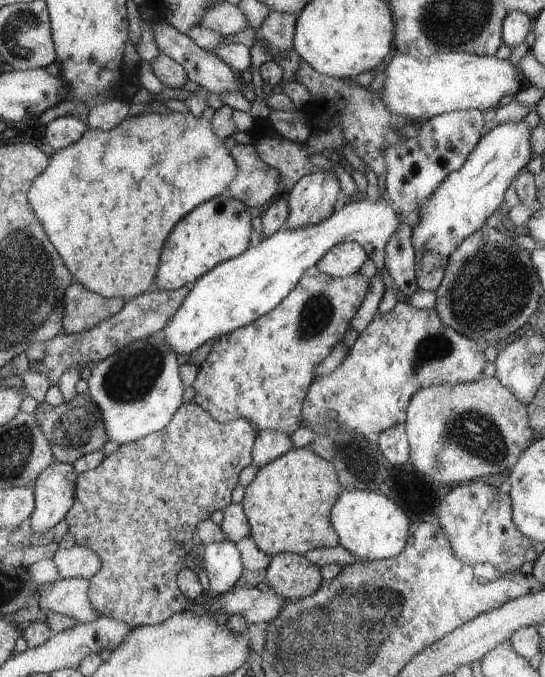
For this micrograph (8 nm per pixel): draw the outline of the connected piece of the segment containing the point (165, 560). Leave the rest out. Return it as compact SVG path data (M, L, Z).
M192 400L183 404L164 429L151 433L147 437L137 439L135 442L120 445L120 448L112 452L110 456L105 456L100 466L78 474L75 505L72 506L65 520L66 524L68 524L69 532L76 539L76 545L94 550L103 562L99 573L90 580L91 589L89 590L91 604L99 613L99 616L127 623L130 627L158 625L171 618L172 614L183 612L190 605L186 596L179 590L178 575L180 570L186 568L184 558L191 555L190 550L196 550L199 560L201 560L204 544L197 536L196 526L198 522L210 519L211 515L217 510L224 511L226 506L232 502L230 496L232 496L234 486L238 484L238 472L242 472L252 462L254 454L252 444L254 444L256 438L256 428L248 420L234 420L234 422L228 422L228 424L216 422L216 419L212 418L211 414L208 414L199 403Z

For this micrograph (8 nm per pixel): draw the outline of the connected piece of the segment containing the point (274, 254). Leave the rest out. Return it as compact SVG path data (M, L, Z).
M366 198L358 200L358 202L348 201L346 206L342 206L340 210L334 209L334 212L324 222L320 222L316 226L300 226L296 230L282 227L276 234L262 239L258 246L248 248L244 254L240 254L228 262L221 262L203 277L200 277L191 286L183 306L176 310L176 314L168 320L168 324L163 328L164 342L176 354L188 356L208 340L217 341L226 334L233 333L234 330L252 324L258 318L262 318L274 310L295 289L307 268L314 266L330 249L343 242L360 243L360 246L364 247L364 250L375 262L377 274L383 274L387 242L391 240L392 234L395 234L396 230L400 230L400 210L397 211L388 198L380 198L376 202L370 199L366 200Z

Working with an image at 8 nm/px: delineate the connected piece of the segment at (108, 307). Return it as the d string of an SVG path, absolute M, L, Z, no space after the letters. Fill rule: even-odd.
M75 282L67 289L63 303L63 334L80 334L94 329L100 322L118 314L126 301L123 298L106 298L88 290L83 283Z

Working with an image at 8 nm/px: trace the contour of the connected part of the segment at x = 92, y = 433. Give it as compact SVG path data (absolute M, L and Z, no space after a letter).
M79 394L74 400L59 406L52 406L43 401L38 404L33 413L39 428L48 440L53 456L60 463L73 464L83 455L101 450L108 441L103 418L100 416L100 407L96 406L87 394Z

